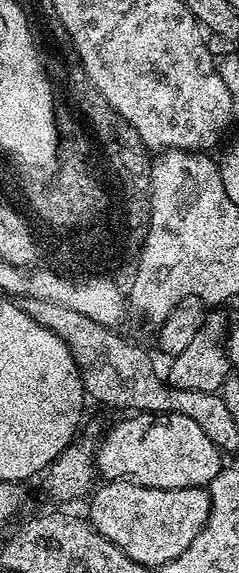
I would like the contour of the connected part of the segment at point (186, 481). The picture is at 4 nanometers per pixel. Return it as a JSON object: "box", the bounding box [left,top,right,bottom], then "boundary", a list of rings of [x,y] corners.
{"box":[95,413,222,489],"boundary":[[[132,413],[116,423],[95,448],[95,470],[101,480],[125,479],[154,489],[204,487],[222,469],[222,452],[190,417]]]}

